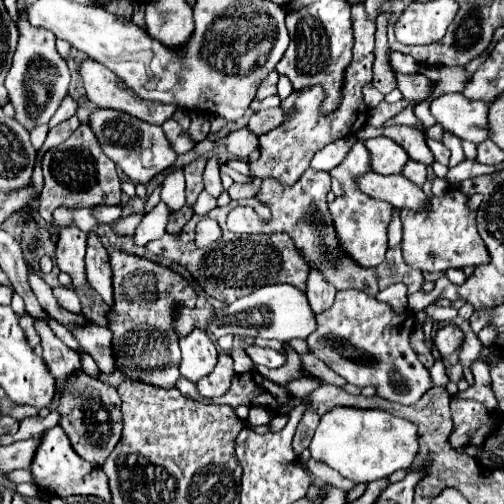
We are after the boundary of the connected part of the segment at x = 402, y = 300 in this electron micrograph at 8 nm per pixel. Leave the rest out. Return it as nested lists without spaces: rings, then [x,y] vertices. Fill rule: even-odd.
[[[398,282],[398,284],[392,284],[392,286],[388,286],[386,290],[378,292],[376,298],[382,300],[382,302],[392,304],[392,308],[394,308],[396,312],[402,312],[402,310],[406,310],[406,294],[408,294],[406,284]]]

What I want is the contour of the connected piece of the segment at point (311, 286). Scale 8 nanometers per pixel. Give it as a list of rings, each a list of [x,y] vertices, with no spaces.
[[[310,266],[310,274],[306,280],[306,296],[310,300],[310,306],[314,310],[314,314],[324,312],[332,306],[334,300],[334,288],[330,282],[326,282],[322,270]]]

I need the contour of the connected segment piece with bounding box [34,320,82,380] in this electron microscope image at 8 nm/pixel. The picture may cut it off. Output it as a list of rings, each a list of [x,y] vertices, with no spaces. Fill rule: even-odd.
[[[36,320],[34,324],[36,332],[42,336],[42,348],[44,348],[44,362],[48,366],[48,370],[52,370],[52,374],[60,380],[72,372],[82,370],[80,366],[80,356],[70,350],[66,344],[62,344],[54,332],[50,330],[48,324],[44,324],[42,320]]]

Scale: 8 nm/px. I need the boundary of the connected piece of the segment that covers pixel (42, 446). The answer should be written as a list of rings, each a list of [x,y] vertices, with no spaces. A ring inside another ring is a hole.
[[[54,426],[50,430],[46,430],[40,438],[40,444],[36,448],[34,460],[30,464],[32,476],[36,486],[52,496],[98,496],[104,502],[110,502],[110,490],[108,490],[108,478],[102,472],[100,466],[92,466],[84,460],[80,460],[80,456],[76,456],[76,452],[72,452],[72,446],[68,444],[68,436],[64,436],[64,430],[60,426]]]

